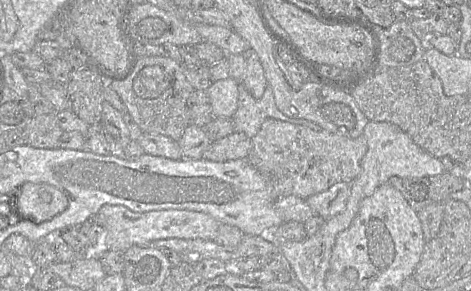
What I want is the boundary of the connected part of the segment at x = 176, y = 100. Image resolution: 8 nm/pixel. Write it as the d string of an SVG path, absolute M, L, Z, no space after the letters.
M138 57L131 74L124 80L111 82L110 86L143 133L160 134L178 142L190 125L187 99L194 88L185 76L183 64L170 57Z

